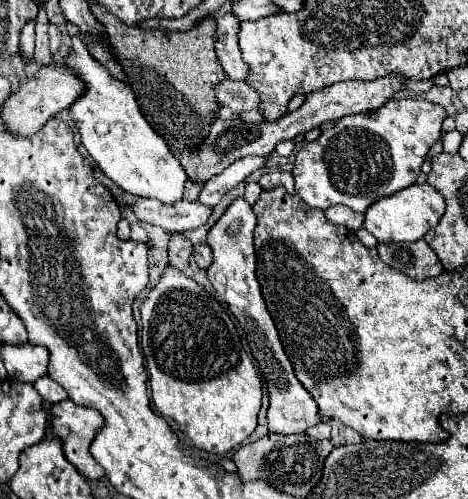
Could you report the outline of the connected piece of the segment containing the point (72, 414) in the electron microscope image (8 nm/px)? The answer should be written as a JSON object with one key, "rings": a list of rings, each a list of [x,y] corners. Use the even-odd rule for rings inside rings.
{"rings":[[[70,399],[60,401],[56,405],[52,405],[52,431],[54,435],[62,441],[62,449],[66,459],[76,467],[76,471],[80,475],[84,475],[88,481],[96,481],[100,477],[104,477],[102,467],[98,467],[98,463],[94,461],[94,457],[90,455],[88,447],[94,441],[94,431],[98,431],[98,427],[102,427],[102,415],[98,415],[98,411],[94,411],[92,407],[80,407],[76,403],[72,403]]]}

